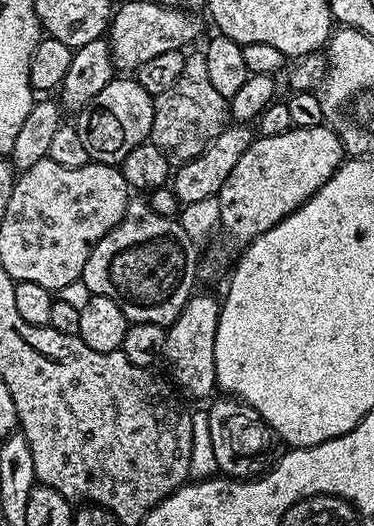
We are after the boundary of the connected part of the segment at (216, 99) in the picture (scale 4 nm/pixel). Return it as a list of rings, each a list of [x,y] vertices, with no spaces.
[[[193,49],[185,55],[183,73],[175,80],[171,89],[163,89],[163,93],[155,96],[153,101],[153,120],[148,142],[161,150],[170,164],[180,165],[191,161],[191,157],[199,157],[219,133],[230,122],[229,100],[218,93],[207,73],[207,57],[204,50]]]

